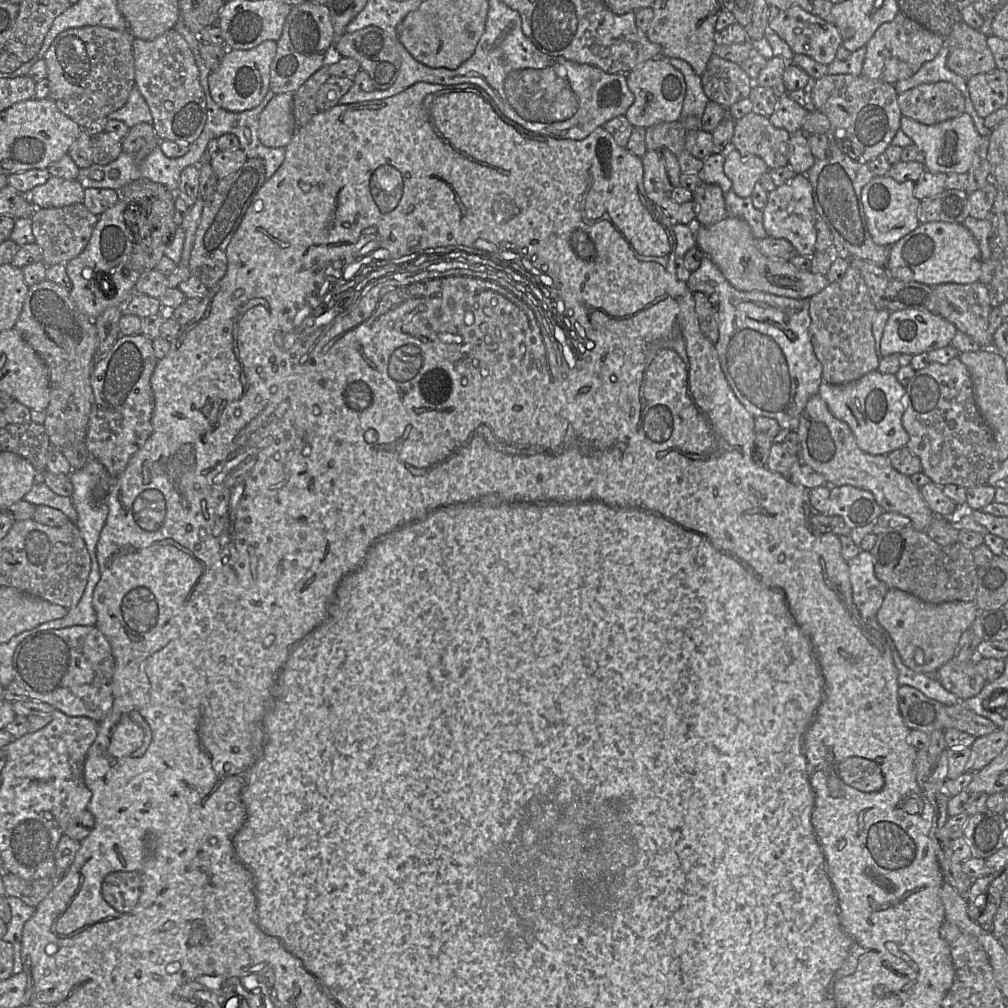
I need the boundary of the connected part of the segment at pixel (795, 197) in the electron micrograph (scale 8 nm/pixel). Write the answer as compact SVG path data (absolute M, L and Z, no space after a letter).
M796 174L788 183L769 192L762 214L763 226L769 237L787 240L799 256L811 258L814 255L817 211L814 206L812 186L805 174Z

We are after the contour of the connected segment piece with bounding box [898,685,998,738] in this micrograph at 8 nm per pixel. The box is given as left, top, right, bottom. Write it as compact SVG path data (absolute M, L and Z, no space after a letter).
M900 685L898 689L898 703L901 715L908 728L920 730L926 734L930 734L935 730L944 731L948 728L955 728L978 738L998 729L998 726L991 720L965 708L962 704L945 705L928 698L921 691L912 686Z

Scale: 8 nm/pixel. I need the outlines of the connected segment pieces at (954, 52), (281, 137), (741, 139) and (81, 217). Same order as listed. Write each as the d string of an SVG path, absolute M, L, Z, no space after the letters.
M964 21L958 23L947 39L949 54L947 67L968 80L970 77L993 71L996 67L987 38L980 30L973 29Z
M293 92L275 94L258 120L258 138L267 147L286 147L296 131Z
M750 112L735 121L731 148L742 156L761 158L769 170L788 165L791 134L773 126L768 117Z
M83 203L58 208L36 208L31 216L32 232L35 243L42 251L42 262L47 266L66 264L78 256L87 245L98 217Z

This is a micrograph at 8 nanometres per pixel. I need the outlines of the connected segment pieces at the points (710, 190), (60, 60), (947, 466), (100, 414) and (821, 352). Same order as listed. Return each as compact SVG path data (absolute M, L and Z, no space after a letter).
M703 183L696 189L693 197L698 205L695 225L709 226L725 219L728 211L724 198L724 193L716 184Z
M103 26L69 28L59 33L43 55L49 98L81 128L122 108L135 87L132 41L128 31Z
M959 357L947 364L930 363L928 367L915 371L905 390L902 425L909 435L906 447L920 459L922 472L940 487L954 484L970 488L988 484L989 477L1001 466L998 444L979 412L971 375Z
M141 333L121 335L92 370L94 399L85 444L89 457L99 461L112 478L117 478L124 471L130 458L152 432L154 395L150 378L157 362L152 340Z
M849 265L843 277L809 298L809 334L814 353L822 365L822 378L829 384L846 384L878 370L872 325L877 309L859 271Z

